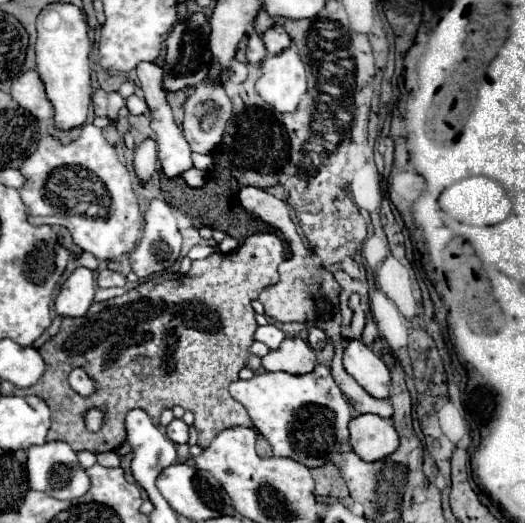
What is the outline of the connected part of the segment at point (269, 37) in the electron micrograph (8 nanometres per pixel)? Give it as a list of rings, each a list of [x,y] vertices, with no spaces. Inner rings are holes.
[[[273,25],[263,33],[263,41],[269,53],[279,53],[291,45],[291,37],[283,29],[283,25]]]

